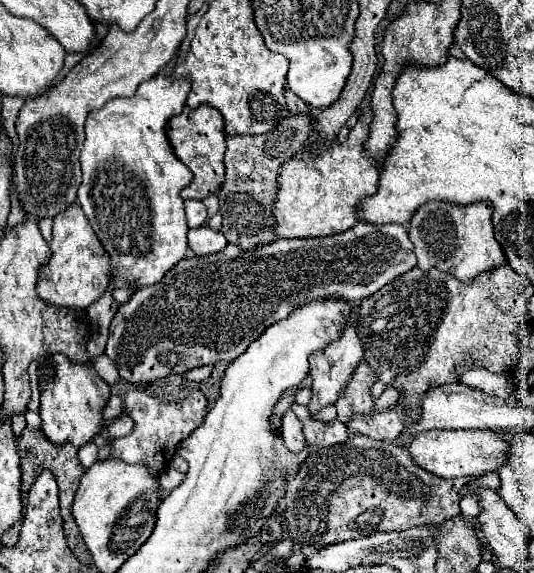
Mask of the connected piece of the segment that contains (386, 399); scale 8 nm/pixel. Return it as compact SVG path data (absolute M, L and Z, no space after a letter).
M388 388L380 398L376 398L376 408L386 408L386 406L390 406L390 404L394 404L396 400L398 400L398 396L400 396L400 390L396 390L396 388Z

